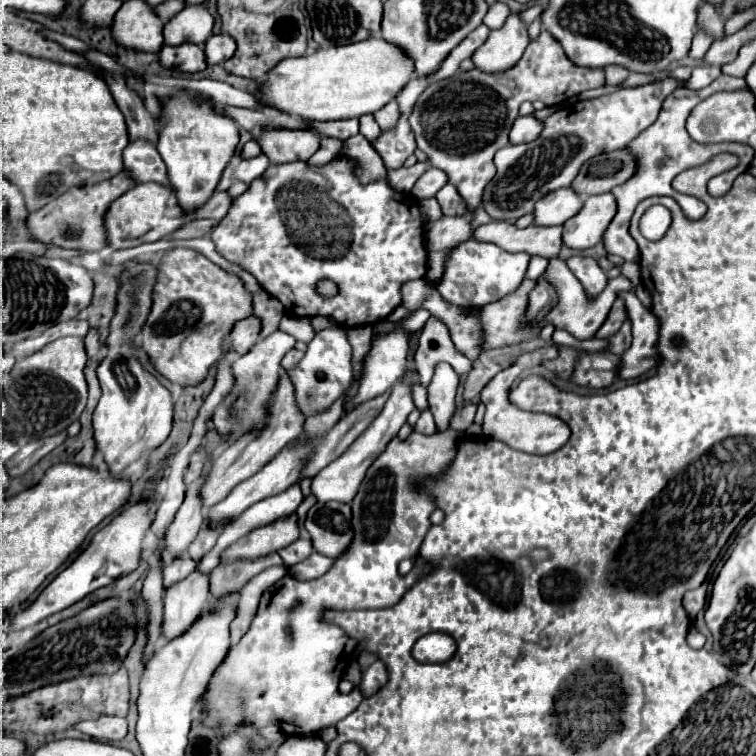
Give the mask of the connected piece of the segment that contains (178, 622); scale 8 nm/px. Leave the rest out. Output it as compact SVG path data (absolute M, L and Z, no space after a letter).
M196 563L194 571L168 587L164 593L164 637L174 639L182 635L206 609L210 597L210 575L202 573Z

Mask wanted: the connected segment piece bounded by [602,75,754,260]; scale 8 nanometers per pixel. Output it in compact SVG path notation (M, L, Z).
M720 75L714 83L710 83L708 87L704 89L698 89L698 91L692 91L688 87L678 87L678 95L684 95L684 97L668 97L660 109L660 115L656 119L656 123L652 123L646 131L642 131L638 137L634 137L626 147L630 147L630 151L634 151L634 155L638 155L638 161L642 163L642 167L638 169L638 175L634 175L634 179L614 187L612 195L616 197L618 201L618 211L614 215L614 219L610 221L610 227L606 229L606 235L602 237L604 241L604 248L607 254L615 254L620 257L629 257L629 260L636 260L638 257L637 244L630 233L628 233L628 225L630 225L630 217L636 209L636 205L650 197L650 195L668 195L672 197L684 211L686 217L690 219L700 219L702 213L706 213L706 205L694 197L686 197L684 193L678 193L672 189L672 179L682 173L684 169L690 169L690 167L696 167L696 165L702 165L706 163L712 155L720 153L720 151L730 151L730 153L736 153L740 157L740 163L738 167L722 173L722 175L716 175L714 179L710 179L708 183L708 193L714 195L714 197L720 197L724 195L730 187L732 187L732 181L736 179L736 175L744 173L746 167L750 165L754 158L754 149L750 145L744 143L696 143L694 139L690 139L688 131L686 131L686 117L688 117L688 111L692 111L694 105L698 105L700 101L704 101L706 97L710 97L712 93L718 93L718 91L736 91L736 89L748 89L746 81L740 79L740 77L730 77L730 75Z

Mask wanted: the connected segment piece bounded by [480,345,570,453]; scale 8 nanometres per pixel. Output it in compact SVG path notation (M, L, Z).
M556 345L538 349L538 351L532 351L532 353L524 353L508 369L500 371L494 379L490 379L490 383L480 393L482 403L486 405L486 415L484 415L484 423L482 423L484 435L494 437L494 439L506 443L508 447L520 449L520 451L526 451L526 453L554 453L568 441L570 429L568 429L568 425L562 419L556 419L554 415L526 415L518 407L514 407L514 405L510 407L510 401L508 401L510 385L514 383L514 379L524 369L536 367L536 365L540 365L540 361L552 360L557 356L558 350Z

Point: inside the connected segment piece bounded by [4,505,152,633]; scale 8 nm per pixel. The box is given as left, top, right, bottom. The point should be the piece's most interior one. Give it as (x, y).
(115, 550)

